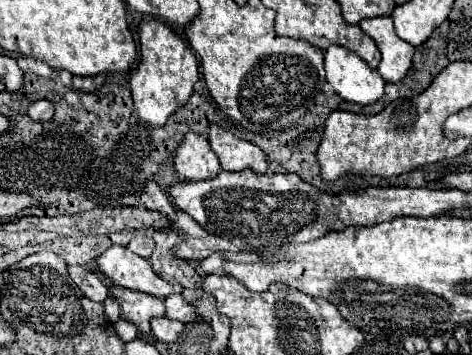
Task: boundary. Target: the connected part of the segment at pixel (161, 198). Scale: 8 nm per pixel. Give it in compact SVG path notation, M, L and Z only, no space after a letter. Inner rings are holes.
M149 183L145 187L145 193L143 193L143 205L149 207L149 209L157 209L161 213L165 213L167 217L171 217L171 223L175 223L177 215L175 215L175 207L171 205L171 201L167 199L167 195L161 191L161 187L157 183Z

